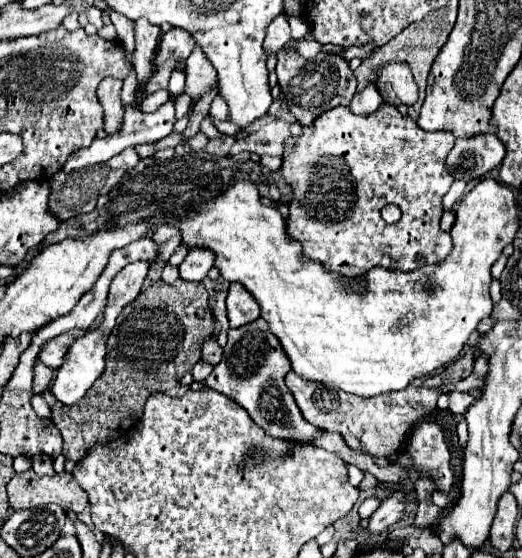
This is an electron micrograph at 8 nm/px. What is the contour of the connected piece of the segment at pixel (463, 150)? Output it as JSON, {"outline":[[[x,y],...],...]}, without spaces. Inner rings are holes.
{"outline":[[[493,133],[471,139],[457,139],[447,157],[447,169],[451,169],[455,179],[469,183],[499,167],[503,157],[505,145]]]}

